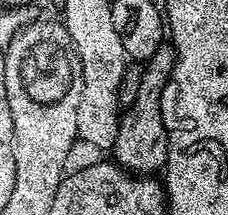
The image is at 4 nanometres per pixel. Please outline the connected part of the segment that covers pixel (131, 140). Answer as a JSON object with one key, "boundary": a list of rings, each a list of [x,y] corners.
{"boundary":[[[165,42],[150,54],[150,58],[143,61],[144,73],[142,74],[142,84],[139,87],[138,96],[134,102],[123,109],[118,126],[118,136],[114,147],[114,160],[121,168],[127,168],[133,174],[156,174],[163,169],[168,160],[168,131],[162,122],[162,90],[174,70],[176,61],[176,51],[172,49],[171,43]]]}

